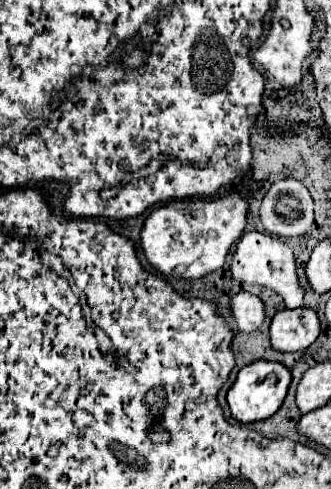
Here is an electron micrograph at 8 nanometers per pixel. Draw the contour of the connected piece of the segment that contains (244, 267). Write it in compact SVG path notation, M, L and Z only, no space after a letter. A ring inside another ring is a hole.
M249 231L241 237L241 241L237 243L237 251L233 255L233 263L231 263L231 273L233 279L239 283L251 283L251 285L261 285L267 289L277 291L287 309L297 309L303 305L303 287L299 285L297 279L297 265L295 265L295 253L293 249L279 237L271 237L265 233L257 233L257 231Z

